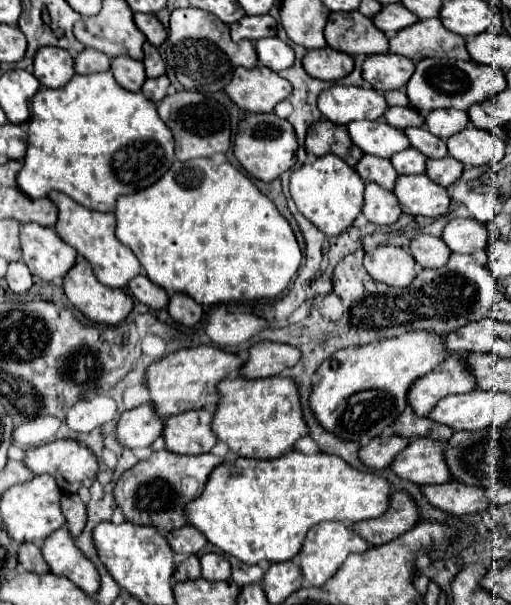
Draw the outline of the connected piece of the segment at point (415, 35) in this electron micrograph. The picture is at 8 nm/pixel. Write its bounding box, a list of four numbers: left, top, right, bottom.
[389,19,469,61]

